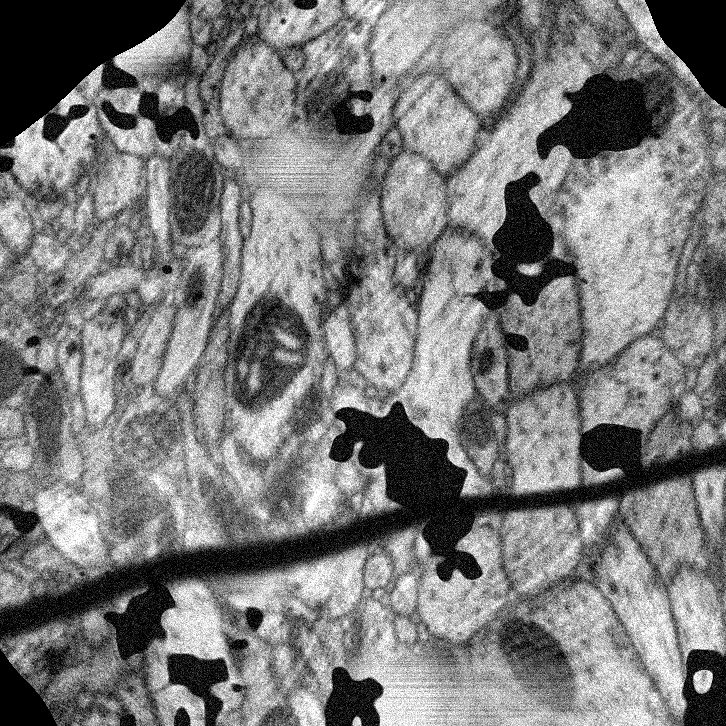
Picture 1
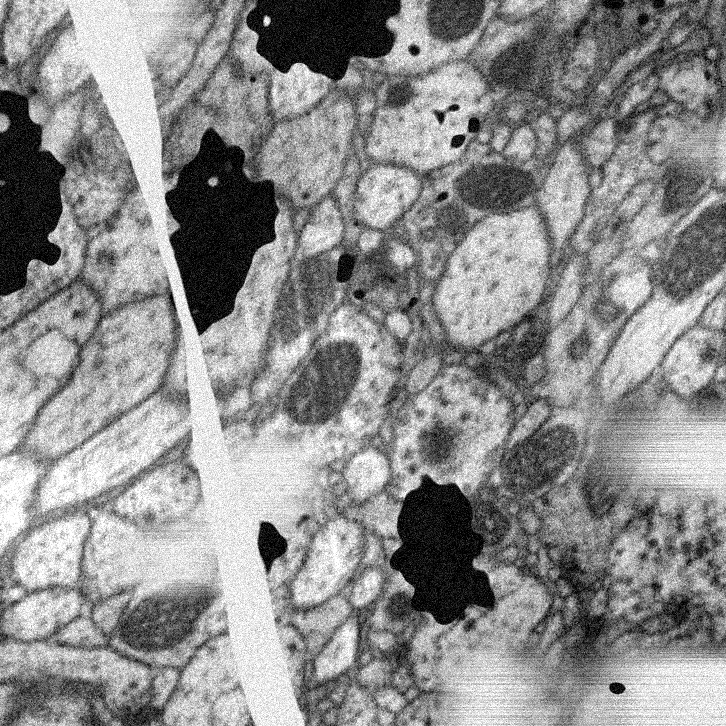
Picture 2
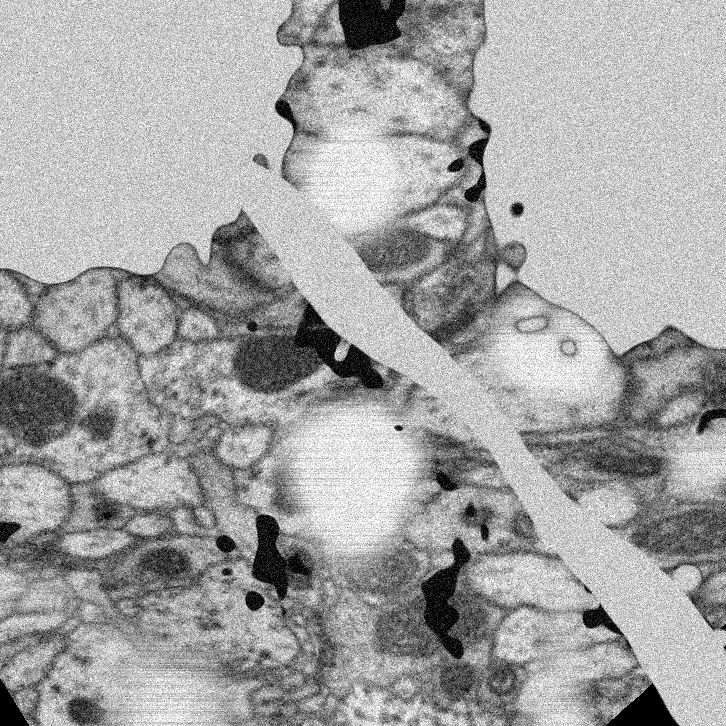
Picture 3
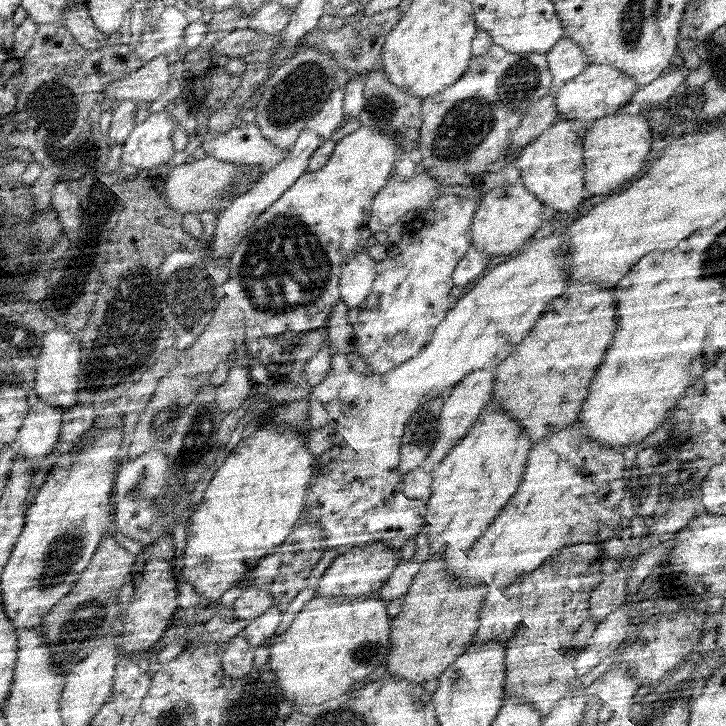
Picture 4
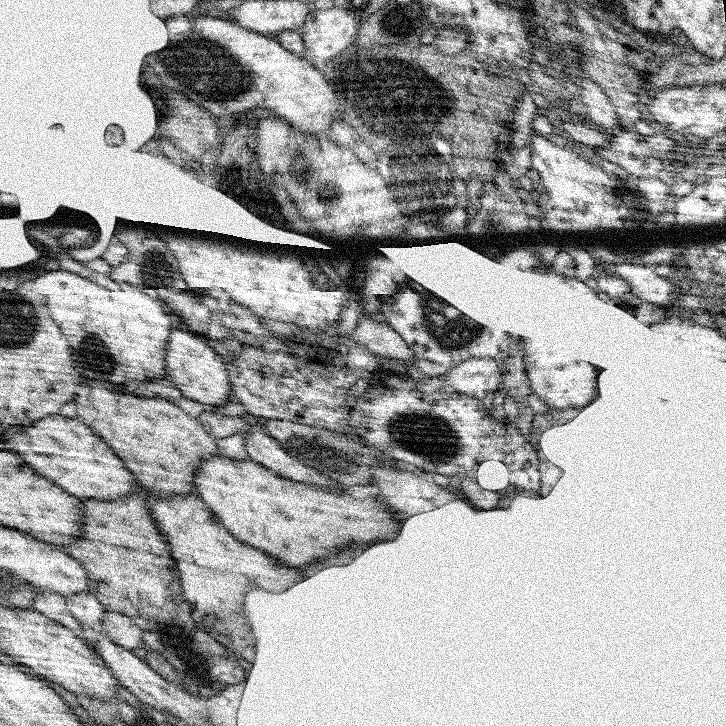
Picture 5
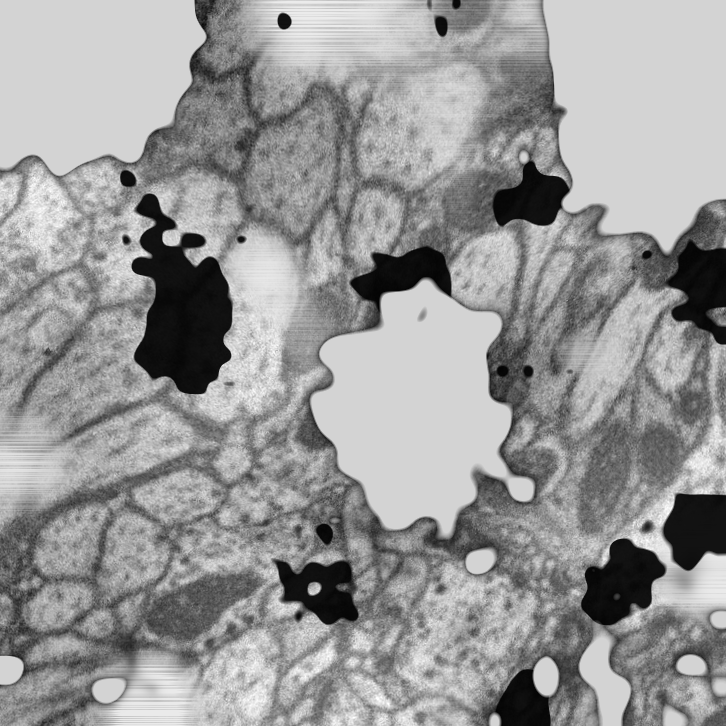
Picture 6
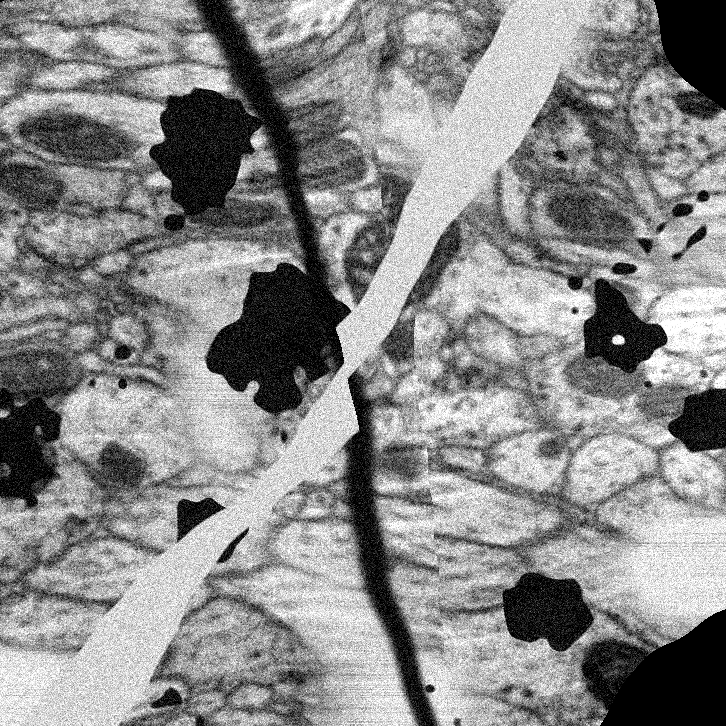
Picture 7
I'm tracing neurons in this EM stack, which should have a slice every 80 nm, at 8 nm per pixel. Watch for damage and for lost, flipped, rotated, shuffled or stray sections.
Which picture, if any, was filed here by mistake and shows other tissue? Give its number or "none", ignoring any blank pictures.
none

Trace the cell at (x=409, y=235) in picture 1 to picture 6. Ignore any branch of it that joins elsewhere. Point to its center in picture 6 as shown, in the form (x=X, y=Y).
(x=192, y=494)

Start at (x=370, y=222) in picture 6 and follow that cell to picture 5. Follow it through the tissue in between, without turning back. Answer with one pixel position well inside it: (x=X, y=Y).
(x=196, y=370)

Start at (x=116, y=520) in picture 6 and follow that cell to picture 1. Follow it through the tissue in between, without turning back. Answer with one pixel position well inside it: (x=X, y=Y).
(x=429, y=116)

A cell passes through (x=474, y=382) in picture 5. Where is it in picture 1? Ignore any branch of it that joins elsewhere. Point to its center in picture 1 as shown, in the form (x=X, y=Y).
(x=338, y=337)

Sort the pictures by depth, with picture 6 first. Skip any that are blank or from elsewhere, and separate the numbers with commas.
6, 2, 3, 5, 7, 4, 1

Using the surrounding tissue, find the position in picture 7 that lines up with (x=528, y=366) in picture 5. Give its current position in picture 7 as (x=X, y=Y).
(x=497, y=305)

